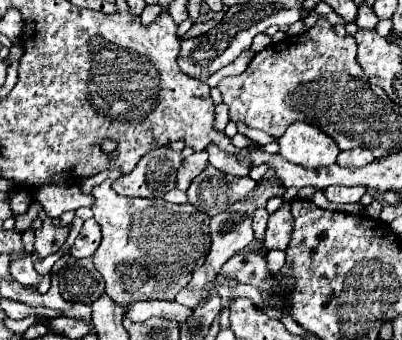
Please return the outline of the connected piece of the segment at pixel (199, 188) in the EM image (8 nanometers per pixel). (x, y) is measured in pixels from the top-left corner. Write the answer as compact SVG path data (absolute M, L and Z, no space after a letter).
M206 167L188 187L188 203L214 217L216 213L228 209L232 203L248 197L256 187L256 181L250 177L232 177L224 175L214 167Z

